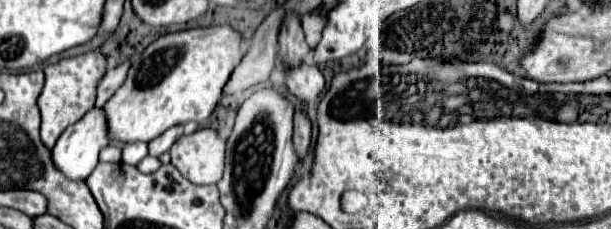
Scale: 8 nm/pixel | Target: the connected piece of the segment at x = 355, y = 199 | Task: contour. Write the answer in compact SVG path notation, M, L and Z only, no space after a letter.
M348 191L344 193L342 201L342 209L346 213L358 213L360 209L364 209L364 205L368 205L368 197L364 197L364 193L356 193L356 191Z

